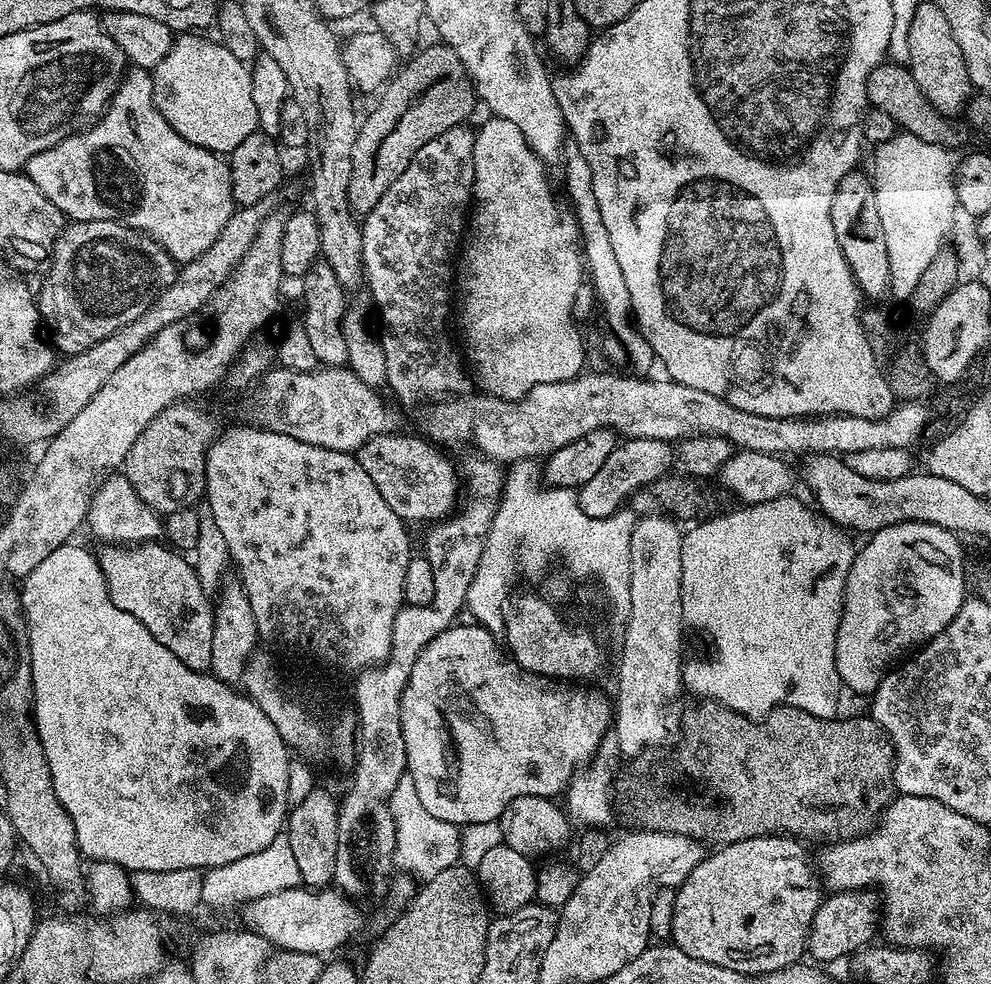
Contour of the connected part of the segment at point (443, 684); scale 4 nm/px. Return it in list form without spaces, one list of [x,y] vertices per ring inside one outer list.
[[[476,622],[460,623],[453,623],[452,627],[447,628],[445,632],[439,632],[422,650],[422,654],[418,654],[400,699],[402,738],[406,742],[406,762],[408,763],[407,775],[414,778],[414,787],[418,789],[418,798],[422,801],[422,806],[426,806],[426,810],[430,810],[434,818],[442,818],[457,826],[499,821],[507,804],[518,796],[559,797],[567,788],[572,773],[595,755],[605,732],[610,728],[604,720],[576,720],[576,696],[572,696],[572,691],[552,692],[552,688],[544,684],[546,676],[539,676],[537,672],[531,672],[523,668],[518,661],[513,660],[501,645],[501,649],[496,645],[495,638],[484,629],[486,627]]]

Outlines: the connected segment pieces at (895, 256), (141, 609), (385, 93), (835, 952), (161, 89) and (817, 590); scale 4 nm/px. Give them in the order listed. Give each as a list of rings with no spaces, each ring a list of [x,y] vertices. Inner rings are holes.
[[[903,130],[875,145],[874,152],[876,157],[872,160],[873,168],[870,168],[870,172],[874,177],[878,218],[884,227],[886,254],[890,256],[892,282],[896,286],[899,284],[915,286],[918,278],[922,276],[922,270],[926,270],[926,266],[945,247],[944,239],[952,228],[952,219],[958,216],[954,160],[948,157],[951,156],[949,149],[930,142],[922,142],[922,138],[914,138]]]
[[[108,542],[105,543],[103,547],[105,548],[102,549],[101,552],[98,552],[98,559],[100,562],[100,569],[104,574],[104,579],[108,582],[108,592],[112,596],[113,602],[138,617],[141,622],[155,634],[158,638],[158,642],[165,644],[183,664],[190,666],[195,672],[211,669],[212,659],[210,658],[210,645],[214,642],[214,604],[206,594],[206,590],[202,590],[202,582],[198,580],[196,569],[192,567],[191,563],[189,563],[185,557],[183,560],[183,558],[180,557],[183,555],[181,555],[175,547],[169,546],[164,542],[137,542],[135,544],[114,544]]]
[[[443,42],[435,43],[429,48],[421,47],[411,57],[413,60],[393,75],[379,93],[380,101],[373,106],[372,113],[364,116],[359,125],[349,184],[349,206],[357,217],[367,216],[374,206],[378,206],[378,198],[390,190],[398,174],[406,171],[423,144],[441,132],[461,127],[472,107],[478,104],[461,53]]]
[[[875,891],[832,892],[829,897],[829,900],[828,897],[821,899],[813,921],[810,922],[806,952],[808,956],[813,956],[813,961],[851,957],[861,948],[871,945],[872,935],[878,932],[878,913],[882,908],[882,900]]]
[[[180,34],[173,39],[172,49],[166,54],[166,58],[162,58],[162,62],[151,69],[152,93],[162,118],[166,118],[166,122],[170,122],[170,126],[174,126],[174,130],[182,134],[182,138],[186,138],[186,142],[217,154],[230,154],[260,127],[258,110],[254,110],[254,98],[250,98],[252,74],[249,65],[234,58],[234,54],[226,50],[223,42],[207,40],[204,36],[207,35]]]
[[[787,494],[784,496],[777,497],[776,500],[767,500],[766,502],[762,502],[761,504],[749,504],[747,506],[737,507],[737,512],[728,512],[725,516],[716,516],[713,520],[708,520],[709,518],[701,519],[699,522],[693,523],[691,525],[692,528],[683,533],[682,536],[682,594],[684,597],[682,598],[682,614],[684,615],[685,625],[689,629],[692,628],[701,628],[702,631],[705,632],[706,635],[712,639],[712,648],[716,651],[716,660],[692,660],[683,665],[682,668],[682,684],[685,689],[688,688],[692,692],[697,692],[700,695],[700,698],[705,698],[707,700],[715,700],[718,704],[724,704],[728,708],[735,708],[743,713],[744,716],[763,718],[768,715],[769,712],[772,711],[773,708],[777,706],[787,706],[790,708],[801,708],[802,710],[806,710],[810,714],[814,714],[818,718],[822,718],[823,720],[831,720],[833,717],[837,715],[836,712],[836,695],[839,692],[842,692],[842,685],[840,682],[840,675],[838,674],[838,670],[836,669],[836,659],[834,658],[834,646],[836,645],[836,635],[838,634],[838,626],[840,625],[840,619],[842,618],[842,610],[844,609],[844,591],[846,590],[846,578],[848,577],[848,571],[850,570],[850,566],[852,565],[852,559],[855,558],[857,549],[855,547],[852,548],[852,540],[847,531],[845,529],[835,525],[831,520],[828,519],[827,516],[821,514],[819,511],[807,508],[806,505],[803,504],[800,500],[795,500],[795,495]]]

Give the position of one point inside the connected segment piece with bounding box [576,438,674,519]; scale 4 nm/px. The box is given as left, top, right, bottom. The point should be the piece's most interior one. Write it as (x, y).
(633, 464)

